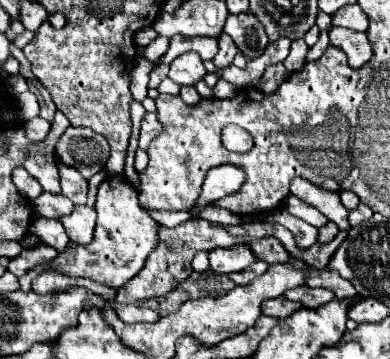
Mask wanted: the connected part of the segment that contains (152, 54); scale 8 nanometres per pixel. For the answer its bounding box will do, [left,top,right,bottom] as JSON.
[136,36,168,62]

